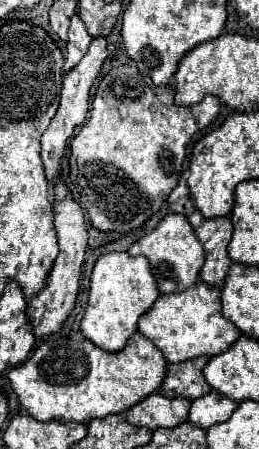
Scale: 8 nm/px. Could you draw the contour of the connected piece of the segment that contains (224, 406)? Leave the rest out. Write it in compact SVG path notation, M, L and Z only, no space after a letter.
M210 391L208 395L198 397L198 399L192 401L188 419L190 419L190 423L194 423L198 427L208 429L212 425L224 423L236 409L238 409L236 401L224 397L218 391Z

